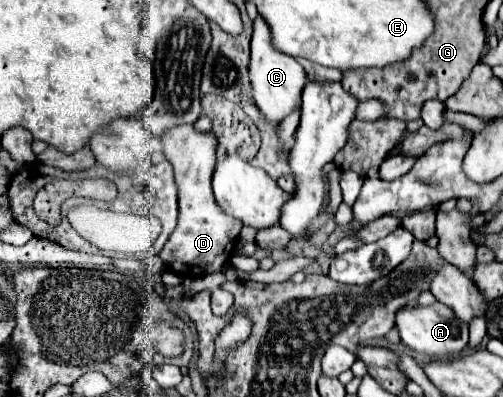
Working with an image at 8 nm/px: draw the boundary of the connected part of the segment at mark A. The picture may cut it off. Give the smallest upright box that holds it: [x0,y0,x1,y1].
[394,302,468,356]

